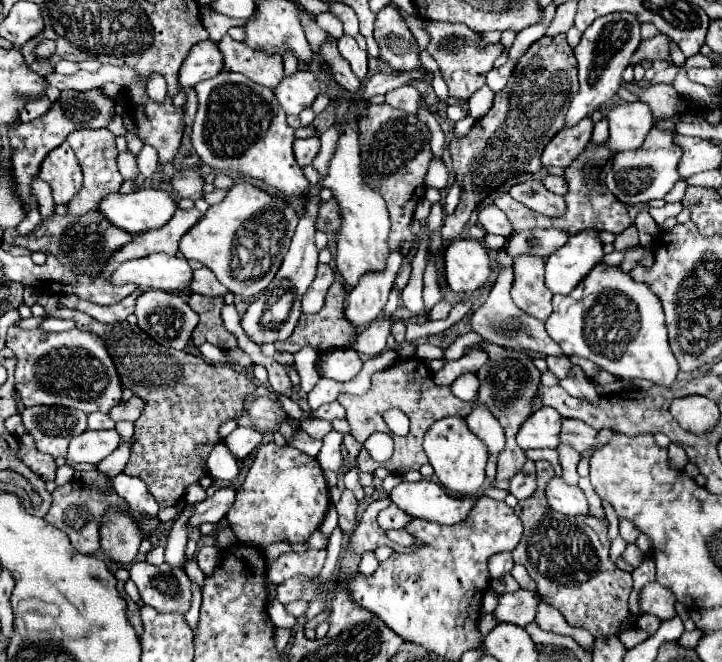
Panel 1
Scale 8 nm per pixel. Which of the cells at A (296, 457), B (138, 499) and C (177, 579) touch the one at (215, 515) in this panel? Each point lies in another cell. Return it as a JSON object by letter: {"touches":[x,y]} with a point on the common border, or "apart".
{"A":{"touches":[232,503]},"B":"apart","C":"apart"}

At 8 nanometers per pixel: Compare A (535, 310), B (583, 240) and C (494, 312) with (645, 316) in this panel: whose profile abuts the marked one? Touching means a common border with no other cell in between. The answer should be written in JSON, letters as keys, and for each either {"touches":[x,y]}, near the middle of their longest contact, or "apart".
{"A":{"touches":[552,309]},"B":{"touches":[579,282]},"C":{"touches":[553,339]}}

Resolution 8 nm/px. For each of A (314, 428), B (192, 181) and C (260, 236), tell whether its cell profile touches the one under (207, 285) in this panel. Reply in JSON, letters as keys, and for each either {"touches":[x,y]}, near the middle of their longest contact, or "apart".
{"A":"apart","B":"apart","C":{"touches":[215,276]}}

